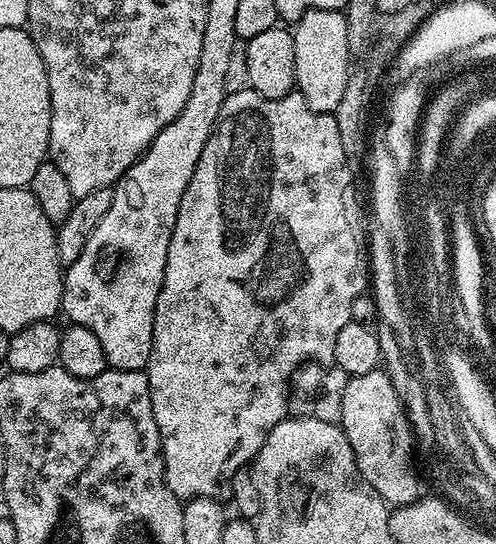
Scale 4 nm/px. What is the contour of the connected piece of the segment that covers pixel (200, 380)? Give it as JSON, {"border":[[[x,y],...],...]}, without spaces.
{"border":[[[253,90],[232,92],[220,106],[214,130],[194,167],[192,182],[188,182],[188,190],[184,190],[184,198],[180,198],[176,226],[168,242],[164,282],[156,298],[154,345],[150,351],[150,362],[144,369],[150,383],[152,414],[156,418],[156,426],[162,439],[166,485],[183,502],[196,496],[217,497],[218,491],[239,471],[238,460],[245,456],[257,457],[271,430],[291,415],[292,381],[303,365],[311,362],[319,366],[334,364],[336,334],[340,334],[345,324],[351,323],[352,302],[356,302],[356,298],[363,295],[368,288],[366,266],[363,261],[360,262],[362,249],[354,245],[353,232],[350,232],[342,205],[342,188],[346,188],[347,180],[352,177],[351,165],[347,162],[344,142],[340,142],[340,130],[333,115],[312,110],[308,102],[304,102],[302,93],[297,90],[275,100],[264,98]]]}

